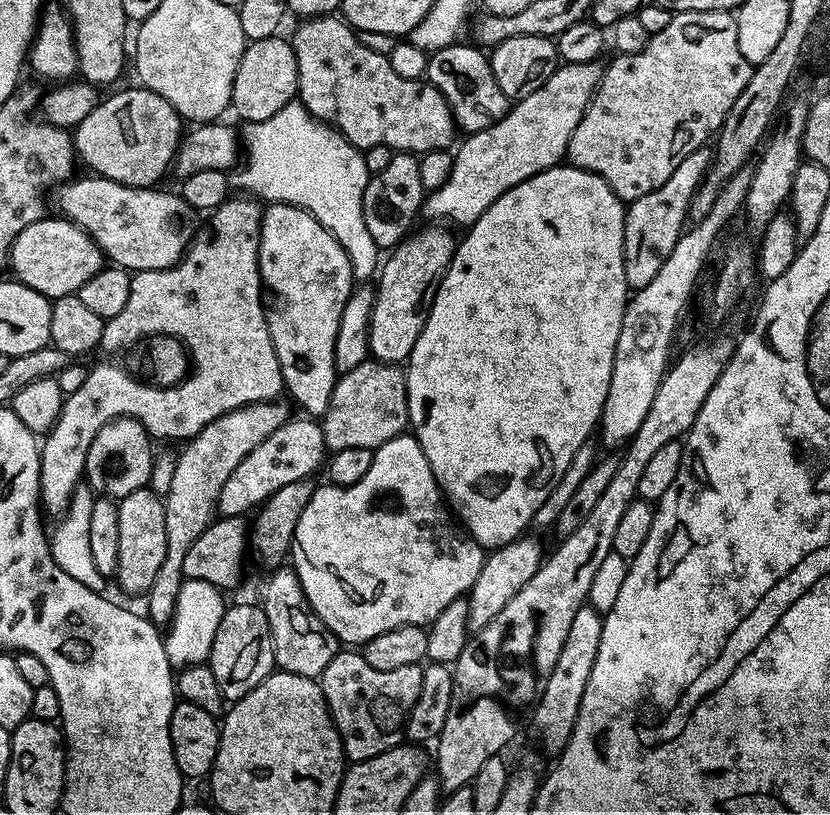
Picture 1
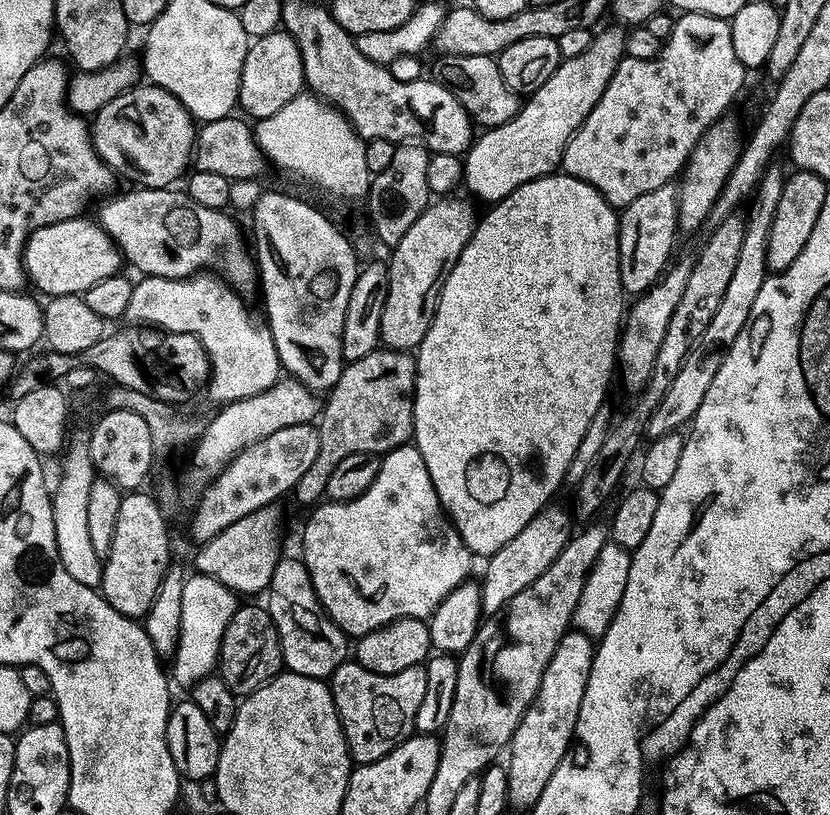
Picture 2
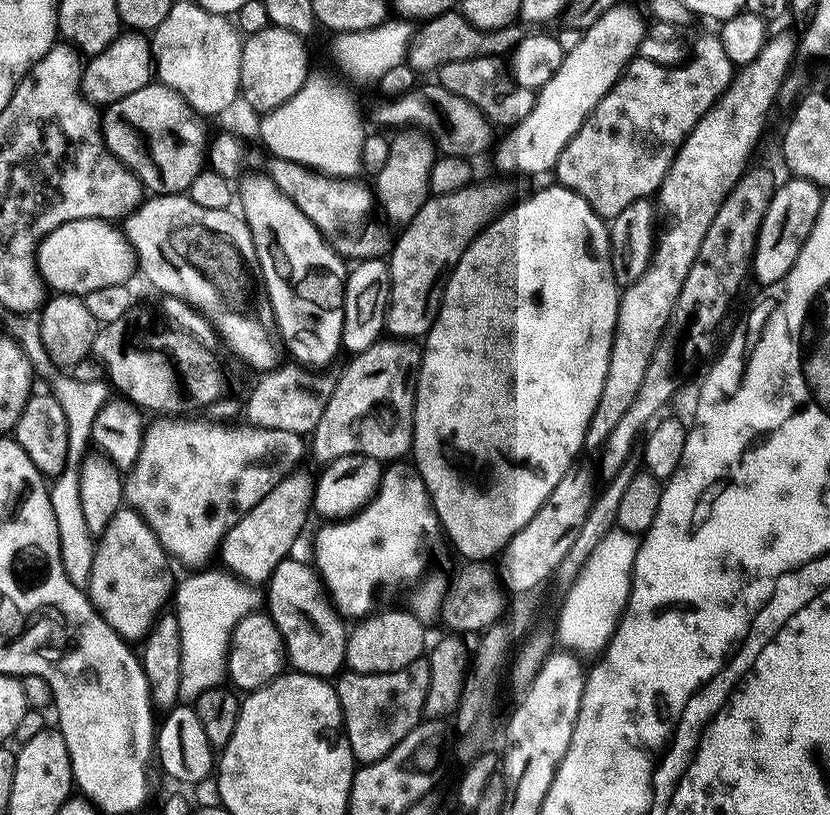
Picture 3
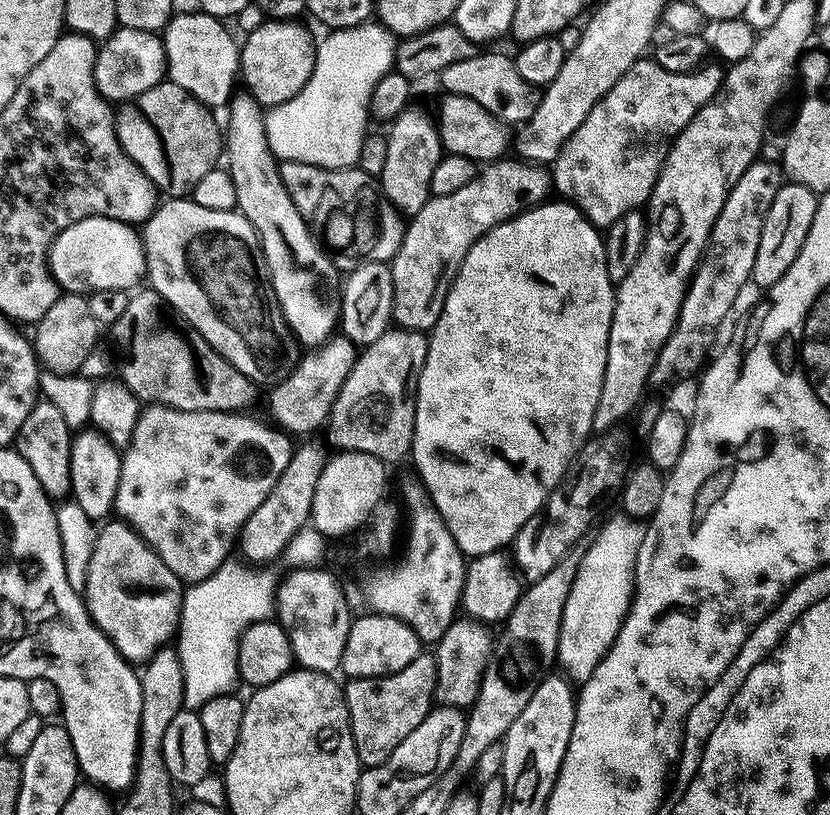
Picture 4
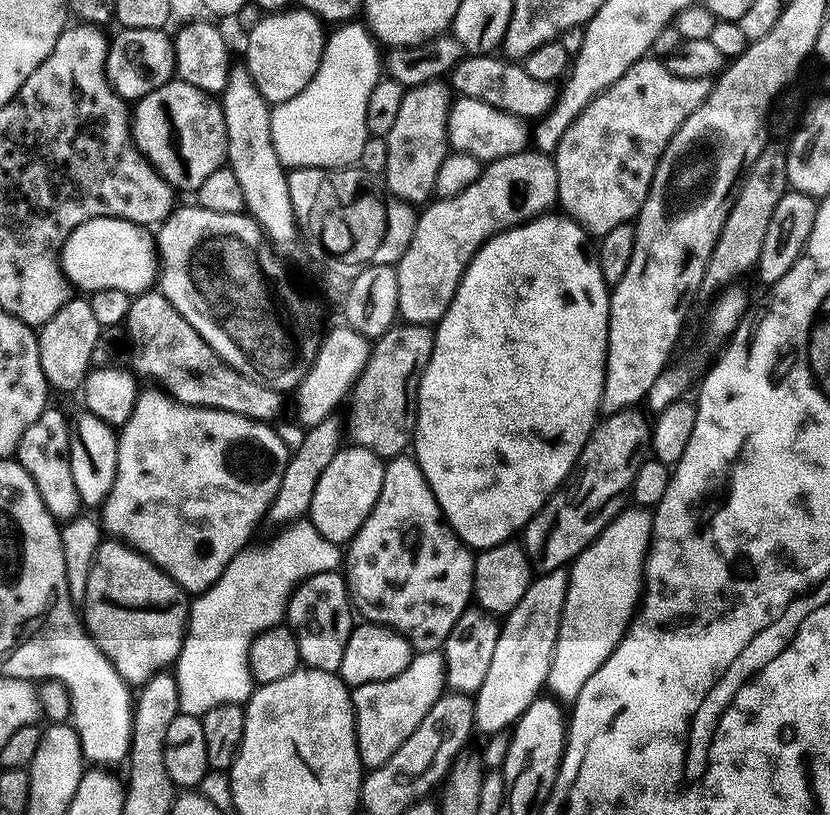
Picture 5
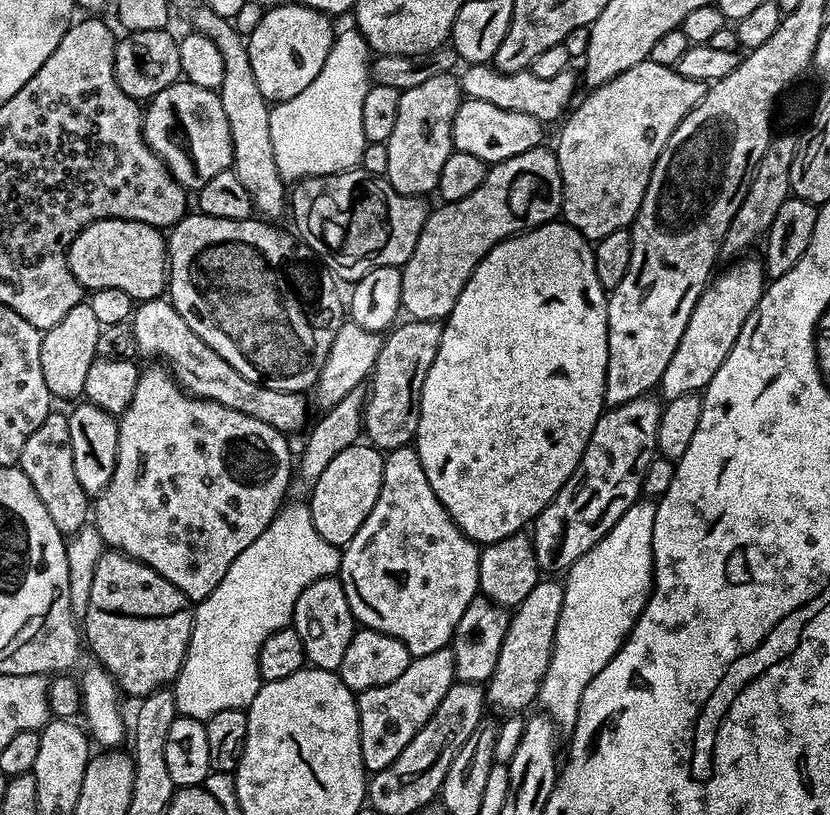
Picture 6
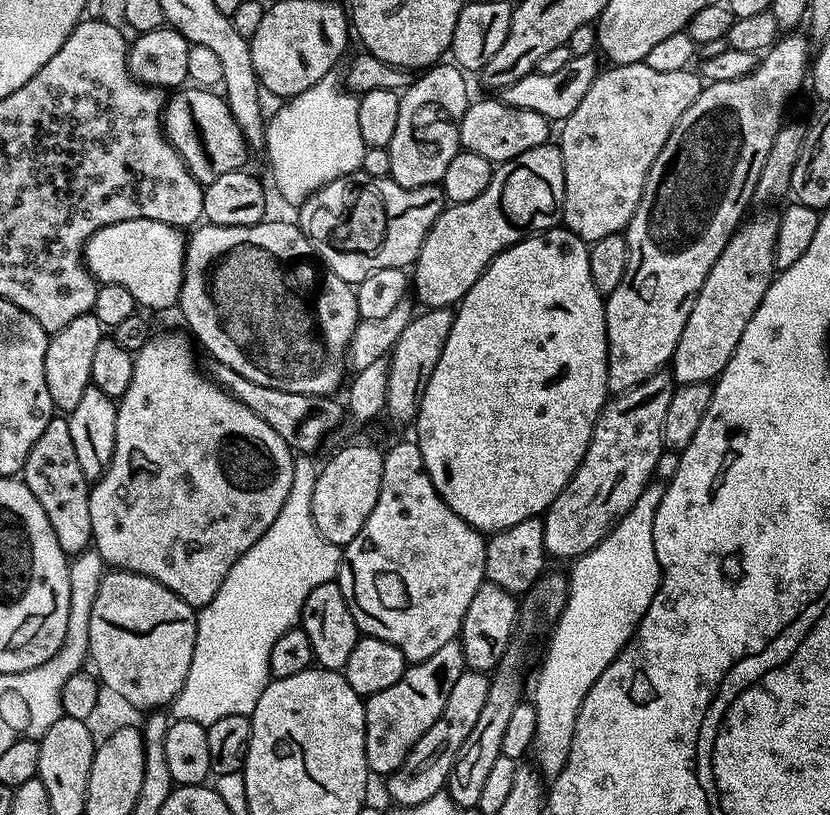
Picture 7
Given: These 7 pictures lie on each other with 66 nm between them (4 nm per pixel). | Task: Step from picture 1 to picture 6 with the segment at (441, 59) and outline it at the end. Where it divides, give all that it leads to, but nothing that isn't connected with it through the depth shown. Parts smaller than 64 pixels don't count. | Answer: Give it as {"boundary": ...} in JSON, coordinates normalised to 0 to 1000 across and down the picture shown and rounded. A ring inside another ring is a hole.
{"boundary":[[[592,77],[566,79],[558,86],[560,88],[553,90],[552,97],[554,112],[563,121],[590,125],[594,130],[605,130],[605,135],[624,135],[653,150],[670,146],[673,148],[686,136],[690,126],[689,117],[694,113],[694,98],[696,103],[695,90],[693,93],[693,87],[689,86],[672,91],[667,96],[648,96],[648,91],[639,86],[601,88]]]}

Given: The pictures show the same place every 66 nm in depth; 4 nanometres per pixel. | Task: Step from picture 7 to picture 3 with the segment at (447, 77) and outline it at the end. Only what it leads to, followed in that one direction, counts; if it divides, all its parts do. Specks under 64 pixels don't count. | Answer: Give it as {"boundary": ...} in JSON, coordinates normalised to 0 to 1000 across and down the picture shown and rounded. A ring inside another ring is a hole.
{"boundary":[[[500,160],[483,161],[473,166],[470,173],[465,204],[451,216],[451,245],[460,265],[463,259],[461,269],[469,276],[486,277],[496,271],[499,263],[504,263],[504,258],[508,258],[508,253],[518,243],[518,209],[525,198],[528,183],[510,162]]]}

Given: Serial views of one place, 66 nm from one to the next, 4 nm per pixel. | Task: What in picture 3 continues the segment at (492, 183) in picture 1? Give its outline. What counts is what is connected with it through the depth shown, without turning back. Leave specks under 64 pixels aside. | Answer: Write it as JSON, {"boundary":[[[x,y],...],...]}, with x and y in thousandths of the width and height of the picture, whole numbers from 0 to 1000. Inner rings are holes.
{"boundary":[[[752,2],[743,10],[730,12],[730,17],[725,17],[725,22],[720,22],[720,27],[716,27],[716,32],[702,36],[696,56],[692,56],[692,61],[680,65],[677,81],[672,81],[667,96],[663,96],[663,101],[654,103],[646,113],[646,124],[639,140],[634,140],[634,145],[629,145],[629,150],[611,158],[604,172],[601,168],[595,182],[599,209],[628,211],[631,216],[646,216],[649,211],[664,212],[669,207],[682,174],[687,174],[687,169],[692,169],[692,164],[696,164],[701,150],[706,150],[706,145],[716,135],[716,130],[720,130],[720,125],[725,125],[729,115],[747,99],[752,85],[770,65],[771,54],[776,50],[777,43],[778,25],[775,25],[764,11],[755,10],[755,4]]]}

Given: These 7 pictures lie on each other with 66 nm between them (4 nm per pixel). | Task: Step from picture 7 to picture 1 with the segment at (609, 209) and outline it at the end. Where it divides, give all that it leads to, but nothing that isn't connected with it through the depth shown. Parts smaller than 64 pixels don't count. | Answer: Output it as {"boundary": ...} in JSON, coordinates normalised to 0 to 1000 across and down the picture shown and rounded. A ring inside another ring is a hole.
{"boundary":[[[865,12],[813,16],[810,26],[802,32],[802,37],[784,40],[781,55],[773,61],[769,61],[769,66],[743,67],[741,72],[734,76],[733,83],[730,79],[724,87],[723,104],[713,114],[713,123],[708,126],[706,140],[701,140],[701,150],[696,150],[692,164],[687,164],[682,196],[688,205],[720,213],[735,228],[735,233],[740,233],[740,238],[745,238],[747,245],[760,248],[773,243],[773,238],[783,238],[783,233],[793,233],[793,228],[798,228],[798,223],[802,223],[802,218],[807,218],[807,213],[812,209],[817,209],[817,199],[822,199],[822,194],[836,189],[836,184],[849,180],[855,169],[866,163],[875,140],[880,140],[880,130],[884,130],[884,120],[889,120],[889,115],[894,115],[899,101],[904,101],[908,81],[894,69],[894,64],[889,59],[889,32],[886,18],[882,15],[866,15]]]}

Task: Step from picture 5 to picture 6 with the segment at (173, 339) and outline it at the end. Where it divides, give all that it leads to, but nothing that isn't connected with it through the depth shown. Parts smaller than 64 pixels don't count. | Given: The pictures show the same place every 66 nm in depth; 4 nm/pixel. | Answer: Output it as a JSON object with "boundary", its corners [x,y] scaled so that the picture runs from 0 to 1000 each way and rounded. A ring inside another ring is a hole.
{"boundary":[[[206,367],[167,369],[159,384],[158,398],[161,413],[165,415],[167,436],[189,437],[193,440],[189,443],[200,448],[220,480],[311,513],[343,533],[361,529],[365,531],[372,524],[371,496],[365,491],[367,487],[363,482],[325,479],[287,459],[287,454],[282,454],[282,449],[277,449],[272,439],[267,439],[258,428],[248,425],[248,420],[243,420],[243,415],[239,415],[239,410],[234,410],[229,400],[224,400],[224,390],[214,385]]]}

